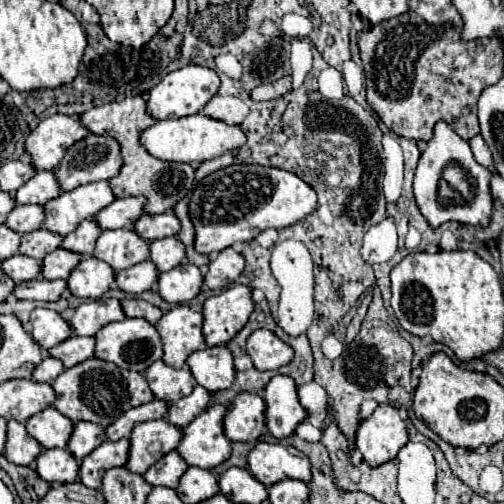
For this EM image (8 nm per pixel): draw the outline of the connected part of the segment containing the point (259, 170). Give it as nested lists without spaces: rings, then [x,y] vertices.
[[[228,166],[212,172],[202,182],[190,200],[190,218],[196,228],[196,250],[200,254],[220,252],[236,242],[250,242],[266,228],[292,226],[316,210],[314,188],[280,168]]]

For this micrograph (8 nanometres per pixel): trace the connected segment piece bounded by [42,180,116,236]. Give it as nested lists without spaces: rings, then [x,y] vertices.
[[[106,180],[78,186],[70,192],[62,192],[58,198],[46,202],[44,228],[66,236],[78,228],[86,218],[94,218],[102,208],[116,200],[110,184]]]

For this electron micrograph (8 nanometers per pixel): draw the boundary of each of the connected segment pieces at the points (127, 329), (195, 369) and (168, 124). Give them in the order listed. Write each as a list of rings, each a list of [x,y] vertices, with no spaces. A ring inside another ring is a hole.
[[[124,318],[120,322],[112,322],[104,326],[96,334],[96,354],[94,356],[106,362],[114,362],[120,368],[144,372],[150,364],[160,360],[162,354],[164,350],[162,350],[162,340],[160,340],[158,330],[144,318]]]
[[[226,346],[192,352],[186,364],[190,366],[194,380],[210,392],[230,388],[236,376],[234,356]]]
[[[192,114],[186,118],[172,118],[172,120],[160,120],[148,130],[142,132],[140,138],[142,146],[156,158],[168,160],[168,162],[188,162],[188,164],[200,164],[212,158],[218,158],[226,152],[238,150],[246,144],[246,134],[240,126],[230,126],[222,120],[214,120],[204,114]]]

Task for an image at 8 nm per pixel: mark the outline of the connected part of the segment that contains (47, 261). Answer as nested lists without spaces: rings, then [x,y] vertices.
[[[58,248],[42,260],[42,278],[46,280],[64,278],[66,280],[70,276],[70,270],[74,270],[74,266],[78,266],[80,260],[82,260],[82,254],[74,254],[72,250]]]

